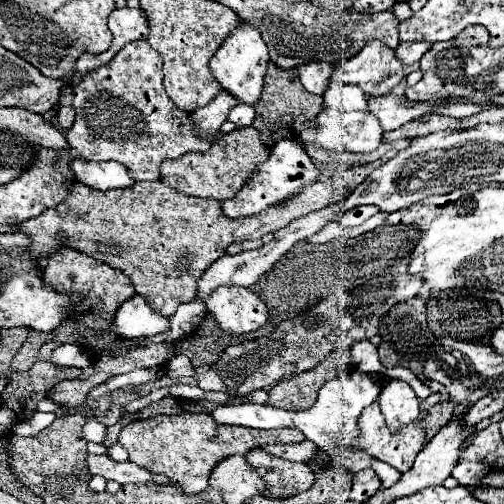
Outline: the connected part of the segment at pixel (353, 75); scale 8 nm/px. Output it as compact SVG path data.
M371 41L355 57L347 59L339 69L335 69L329 81L357 85L367 95L381 97L391 93L403 77L405 71L393 49L379 41Z

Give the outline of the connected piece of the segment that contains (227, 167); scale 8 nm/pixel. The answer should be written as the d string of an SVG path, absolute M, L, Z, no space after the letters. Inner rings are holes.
M253 127L235 129L229 135L223 135L219 141L213 143L213 147L205 153L187 153L181 159L165 161L161 165L161 181L169 187L175 187L175 191L181 191L185 195L201 197L201 199L213 199L224 202L233 199L233 195L243 187L245 179L257 171L257 165L269 159L269 149L263 147L259 133Z

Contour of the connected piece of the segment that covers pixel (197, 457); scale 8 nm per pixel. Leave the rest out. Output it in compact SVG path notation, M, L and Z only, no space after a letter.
M179 413L179 415L159 415L145 421L133 421L123 427L119 435L119 443L129 451L129 461L139 467L167 475L185 495L201 493L209 483L209 475L213 465L221 463L221 459L229 455L245 455L255 447L269 443L301 443L305 435L297 429L247 429L247 427L223 427L217 425L209 415L195 413Z

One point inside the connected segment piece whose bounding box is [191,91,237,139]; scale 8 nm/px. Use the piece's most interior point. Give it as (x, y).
(207, 120)

